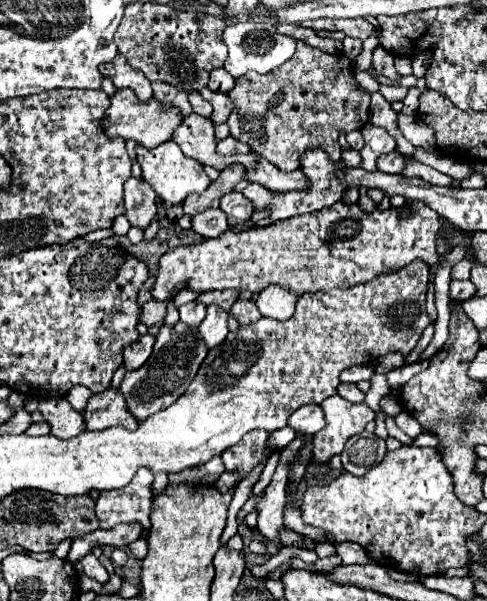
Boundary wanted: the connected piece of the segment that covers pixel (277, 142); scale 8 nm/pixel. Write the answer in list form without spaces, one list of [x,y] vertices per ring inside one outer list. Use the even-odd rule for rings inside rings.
[[[297,41],[295,55],[279,69],[235,79],[229,97],[235,103],[227,119],[231,135],[281,171],[295,171],[307,147],[323,147],[339,161],[339,133],[349,133],[369,123],[371,95],[357,87],[351,61],[343,55],[323,53],[303,41]]]

